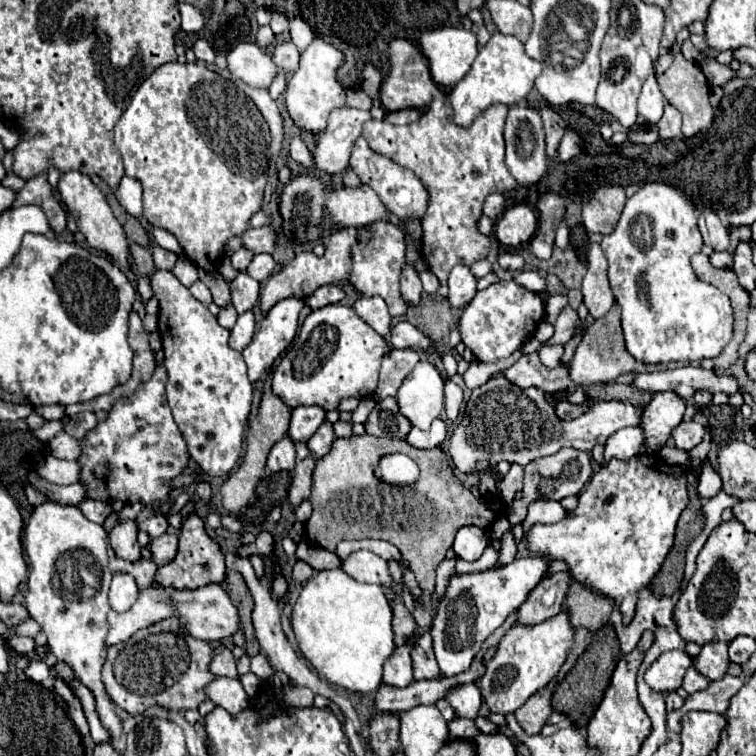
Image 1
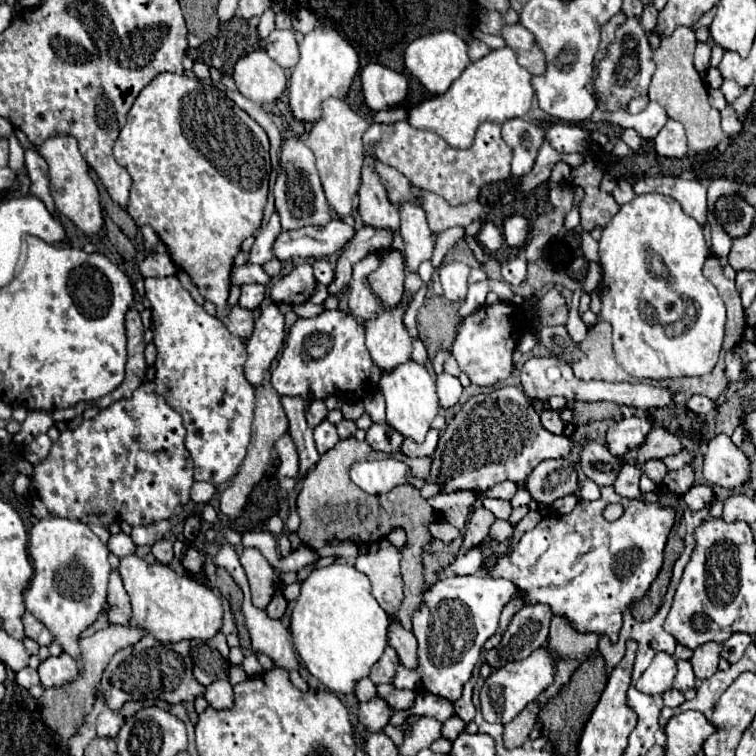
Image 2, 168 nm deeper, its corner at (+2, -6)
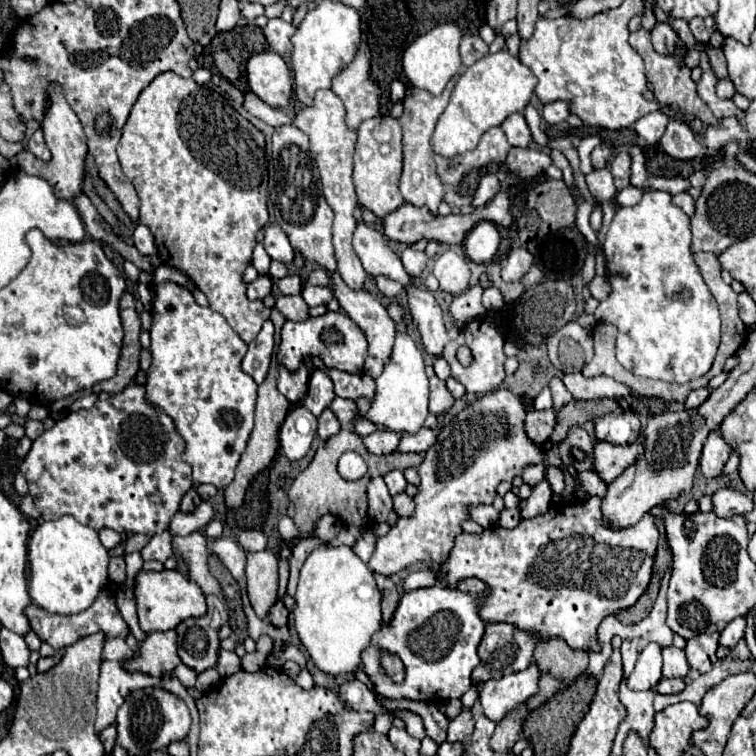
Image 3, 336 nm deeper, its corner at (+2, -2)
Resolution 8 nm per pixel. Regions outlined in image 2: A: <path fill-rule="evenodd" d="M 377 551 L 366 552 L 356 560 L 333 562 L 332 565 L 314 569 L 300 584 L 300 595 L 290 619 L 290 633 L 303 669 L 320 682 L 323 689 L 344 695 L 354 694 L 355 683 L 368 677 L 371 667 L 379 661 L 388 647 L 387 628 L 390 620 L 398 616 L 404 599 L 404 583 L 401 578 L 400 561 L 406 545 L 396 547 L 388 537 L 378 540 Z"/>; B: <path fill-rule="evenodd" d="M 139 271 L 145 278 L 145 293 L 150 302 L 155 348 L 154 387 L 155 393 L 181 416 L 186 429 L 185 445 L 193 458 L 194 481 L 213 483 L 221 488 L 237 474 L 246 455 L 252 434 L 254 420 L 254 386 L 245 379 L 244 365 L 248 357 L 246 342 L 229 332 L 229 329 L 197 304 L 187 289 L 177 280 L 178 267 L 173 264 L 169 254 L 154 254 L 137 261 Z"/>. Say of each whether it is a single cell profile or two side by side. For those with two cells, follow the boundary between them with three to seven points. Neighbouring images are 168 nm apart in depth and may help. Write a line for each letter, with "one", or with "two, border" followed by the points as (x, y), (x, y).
A: two, border (353, 562), (370, 582), (371, 594), (376, 602), (391, 618)
B: two, border (175, 276), (170, 274), (167, 276), (149, 276), (145, 278)

